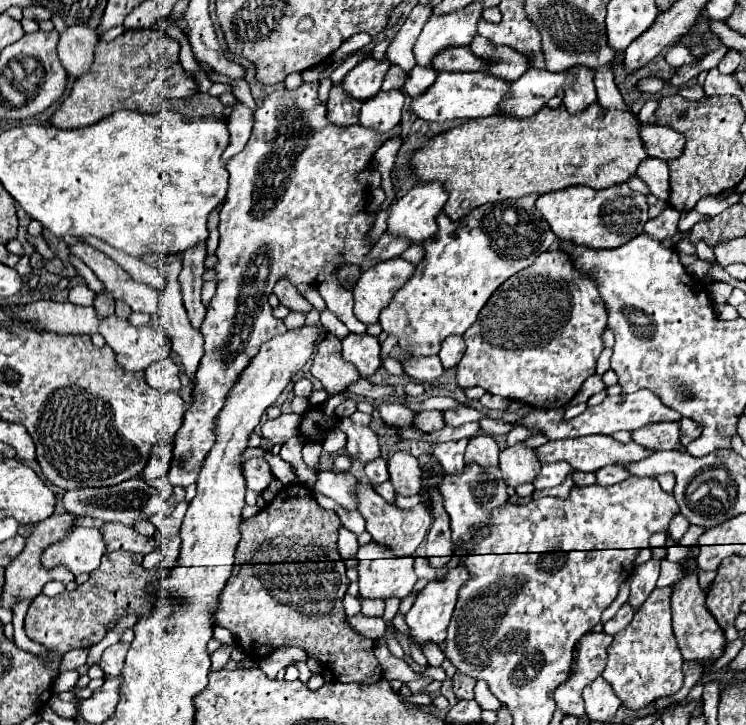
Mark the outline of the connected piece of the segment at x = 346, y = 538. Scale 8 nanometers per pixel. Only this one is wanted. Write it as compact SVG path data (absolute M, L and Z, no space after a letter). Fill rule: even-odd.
M340 526L340 538L338 538L338 550L340 550L340 556L342 560L350 560L356 556L356 550L358 550L358 540L356 536L346 530L344 526Z

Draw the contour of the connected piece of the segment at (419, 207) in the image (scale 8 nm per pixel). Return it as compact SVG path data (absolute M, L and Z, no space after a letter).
M430 182L412 188L408 194L396 198L392 206L388 208L388 234L390 238L406 238L410 244L424 244L428 238L436 236L438 222L436 218L444 208L448 200L448 194L444 188L440 188L440 182Z

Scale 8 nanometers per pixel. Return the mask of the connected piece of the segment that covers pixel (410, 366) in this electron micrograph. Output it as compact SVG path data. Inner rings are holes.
M438 356L410 358L404 362L404 370L410 378L416 378L418 382L434 382L444 374L444 368Z

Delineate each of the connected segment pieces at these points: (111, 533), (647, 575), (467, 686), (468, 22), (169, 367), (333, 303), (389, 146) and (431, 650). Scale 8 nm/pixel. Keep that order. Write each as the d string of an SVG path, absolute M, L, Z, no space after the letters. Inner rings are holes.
M108 522L98 528L102 534L102 540L106 544L106 552L114 550L128 550L128 552L138 552L138 554L148 554L156 548L154 538L144 538L134 532L134 528L128 528L118 522Z
M652 548L652 560L638 566L630 578L630 598L628 604L634 612L640 610L642 602L650 596L650 592L656 588L658 572L660 572L660 560L666 556L666 548Z
M456 672L454 678L452 678L452 684L454 684L454 694L456 698L462 698L462 700L474 700L474 686L476 686L476 680L462 674L462 672Z
M482 2L468 4L466 8L462 8L458 12L452 12L452 14L446 14L446 16L434 16L432 14L432 18L426 22L426 26L422 28L418 40L412 48L416 64L418 66L430 66L434 56L438 56L442 50L452 48L452 46L468 46L468 42L476 34L476 22L478 22L480 16L482 16Z
M172 358L158 360L146 368L146 380L152 388L162 392L178 392L180 390L180 368Z
M330 276L326 282L322 282L318 286L318 292L320 296L324 298L326 306L330 312L334 312L338 316L338 320L342 320L350 332L356 332L356 334L362 334L366 332L366 324L362 324L356 316L354 316L354 296L352 296L352 290L344 288L340 284L338 278Z
M396 136L384 143L374 154L372 167L381 174L381 187L386 194L386 200L381 204L377 211L370 212L374 217L377 216L379 210L386 208L394 199L393 184L391 182L391 171L394 166L397 151L401 146L402 140L400 136Z
M428 642L428 644L424 646L424 656L428 658L428 664L430 664L430 666L434 666L434 668L436 668L436 666L440 666L440 664L442 664L442 658L444 658L444 654L442 654L440 646L438 646L438 644L434 644L434 642L432 642L432 644Z

